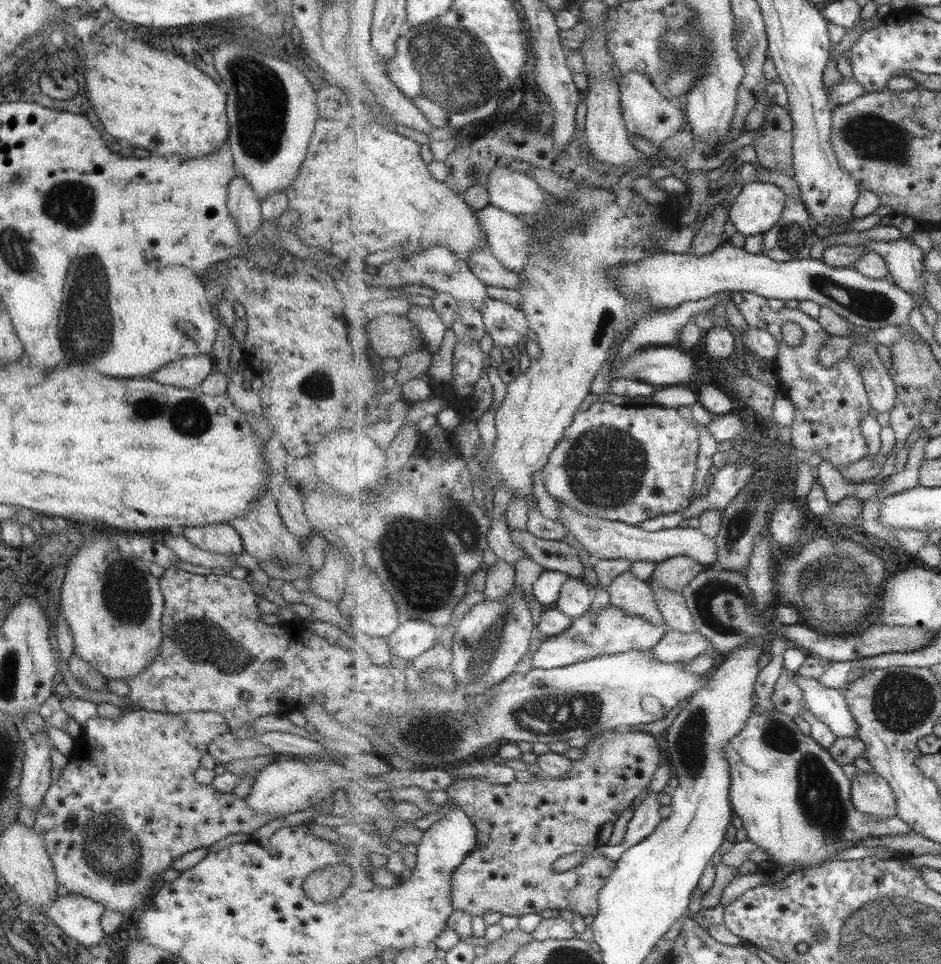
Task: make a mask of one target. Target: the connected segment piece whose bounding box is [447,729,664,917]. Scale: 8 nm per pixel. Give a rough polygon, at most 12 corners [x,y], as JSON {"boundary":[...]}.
{"boundary":[[594,736],[563,779],[447,790],[478,827],[458,910],[601,913],[616,871],[556,872],[662,762],[659,737]]}

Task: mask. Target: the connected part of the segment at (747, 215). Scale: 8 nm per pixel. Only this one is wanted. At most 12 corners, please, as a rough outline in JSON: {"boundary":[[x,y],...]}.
{"boundary":[[774,182],[748,183],[731,209],[746,237],[770,232],[788,196]]}

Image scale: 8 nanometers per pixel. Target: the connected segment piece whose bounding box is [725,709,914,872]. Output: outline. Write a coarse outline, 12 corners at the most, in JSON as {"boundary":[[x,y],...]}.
{"boundary":[[755,710],[725,746],[748,838],[794,872],[898,815],[854,805],[835,756],[793,716]]}

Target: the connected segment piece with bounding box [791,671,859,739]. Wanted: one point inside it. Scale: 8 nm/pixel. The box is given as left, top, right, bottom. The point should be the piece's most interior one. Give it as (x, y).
(830, 705)

